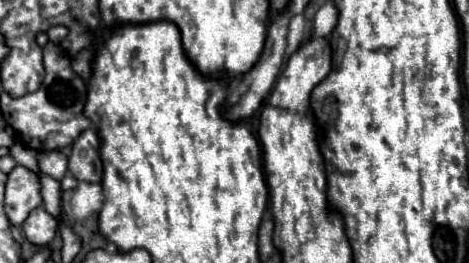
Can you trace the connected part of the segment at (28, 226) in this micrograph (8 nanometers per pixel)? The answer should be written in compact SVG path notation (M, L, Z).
M35 208L29 218L23 222L23 234L25 238L35 246L47 246L57 232L57 220L43 208Z

